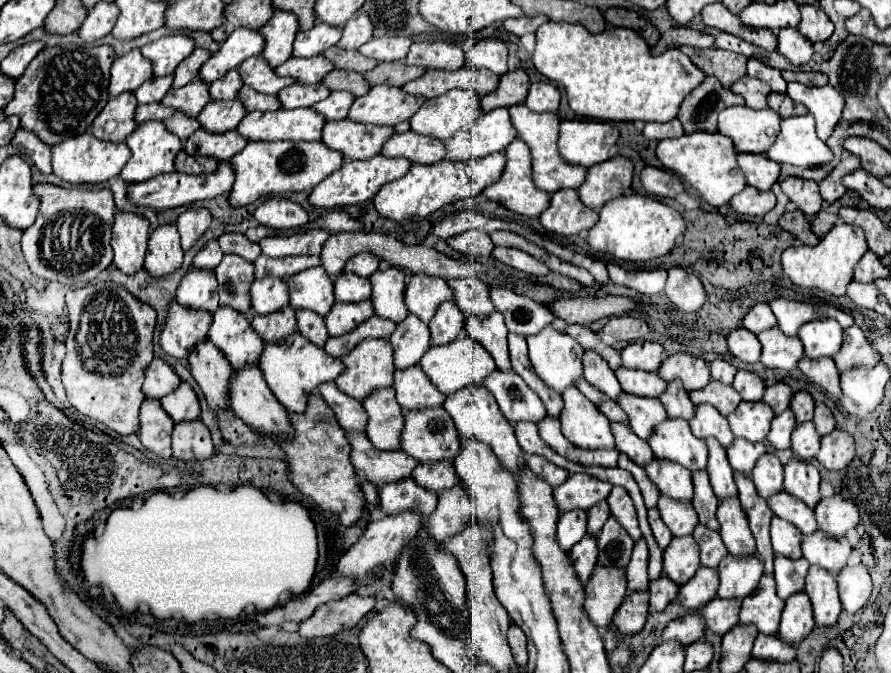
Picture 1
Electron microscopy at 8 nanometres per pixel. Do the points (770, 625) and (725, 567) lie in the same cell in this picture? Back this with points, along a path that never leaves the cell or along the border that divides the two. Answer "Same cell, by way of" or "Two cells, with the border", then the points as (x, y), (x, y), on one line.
Two cells, with the border (741, 601), (745, 599), (746, 596), (749, 596), (758, 587), (758, 582), (761, 580), (761, 577), (764, 573)

